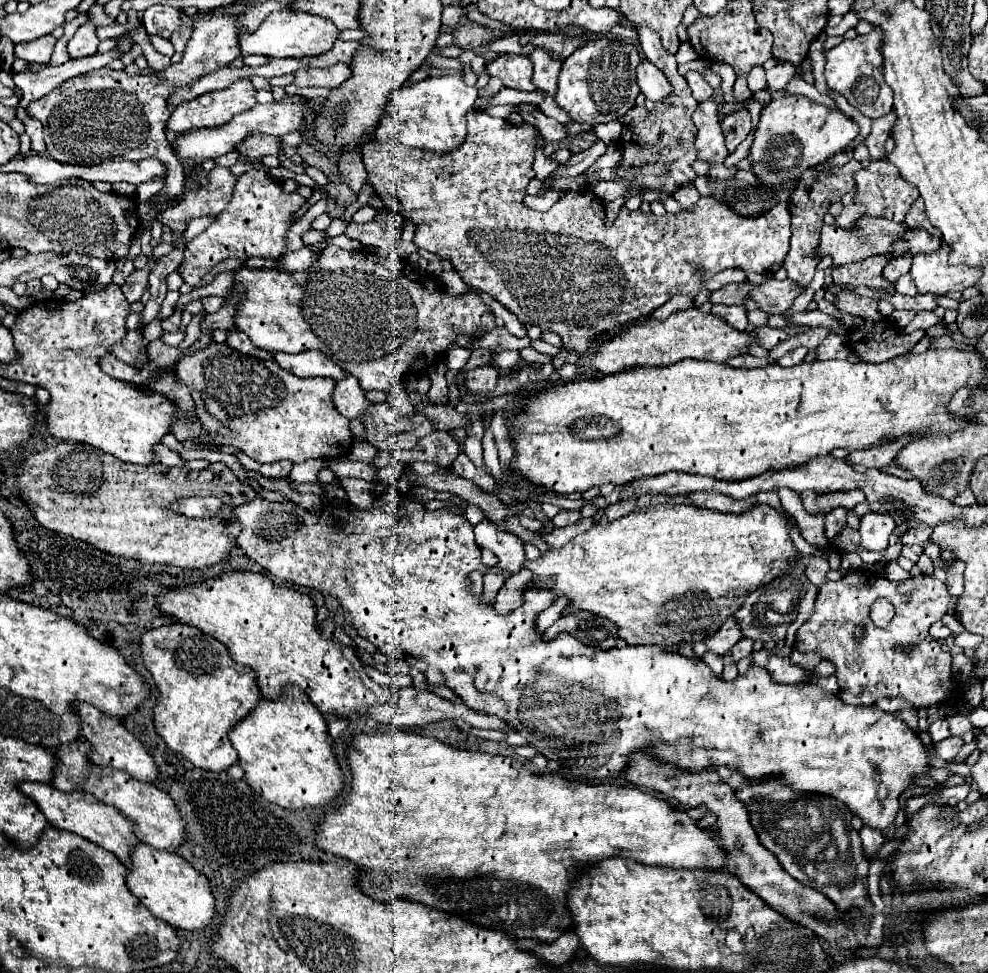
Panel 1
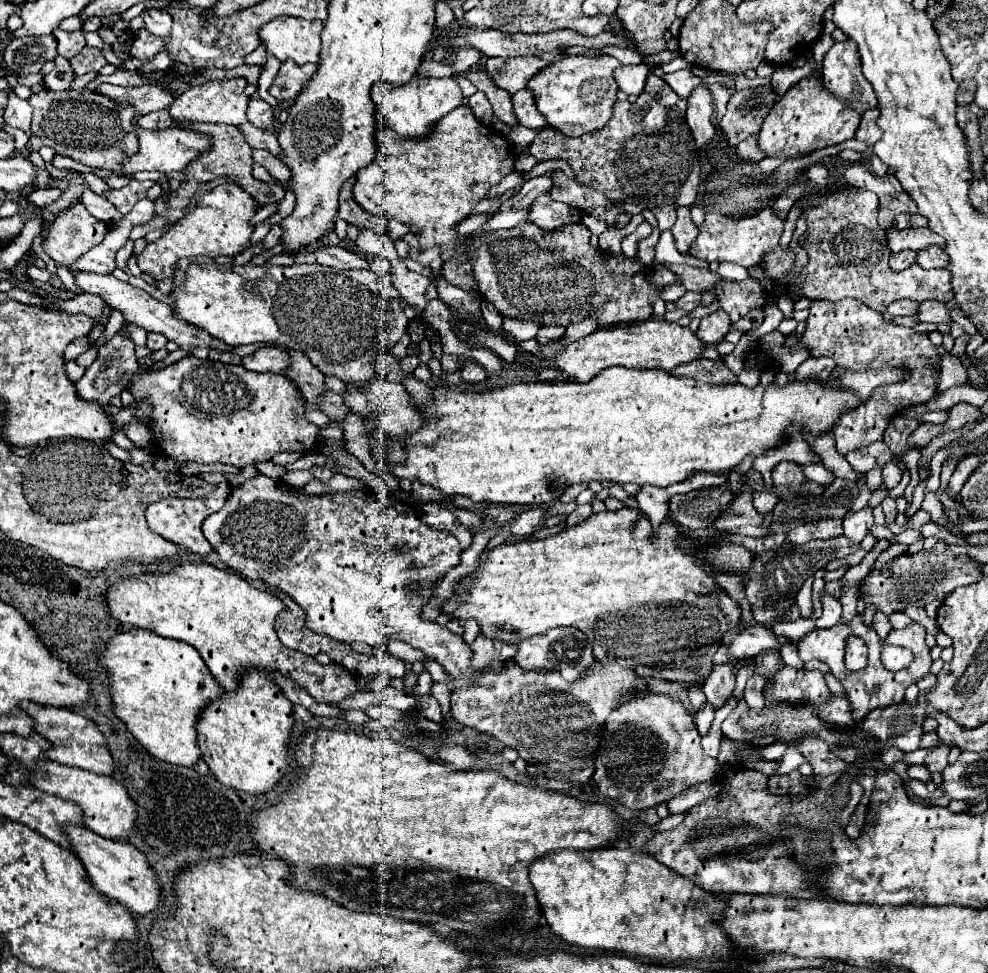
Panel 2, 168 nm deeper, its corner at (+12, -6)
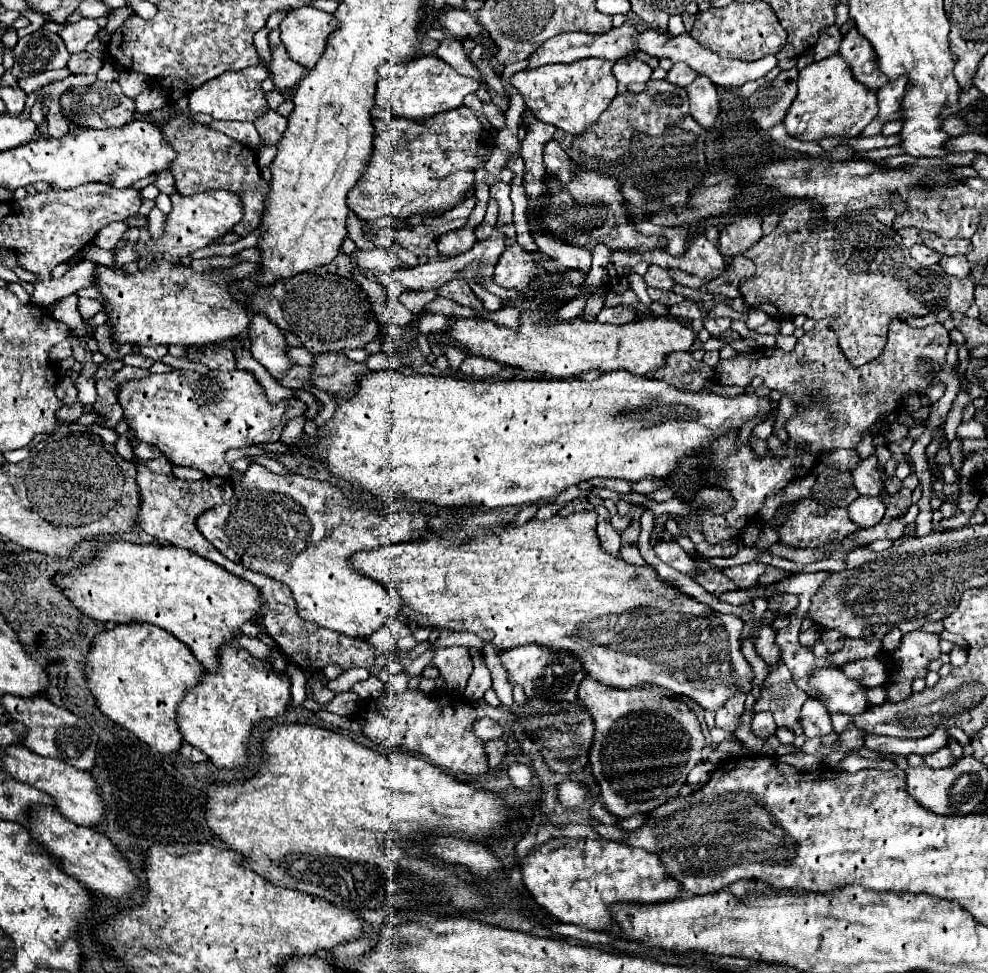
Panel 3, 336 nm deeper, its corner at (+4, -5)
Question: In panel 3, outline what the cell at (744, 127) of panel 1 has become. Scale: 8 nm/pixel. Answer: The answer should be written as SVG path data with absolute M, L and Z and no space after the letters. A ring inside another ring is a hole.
M799 69L781 71L775 81L763 83L757 93L753 93L747 103L753 115L753 121L761 131L769 131L773 125L781 123L787 115L795 95L797 95L797 75Z

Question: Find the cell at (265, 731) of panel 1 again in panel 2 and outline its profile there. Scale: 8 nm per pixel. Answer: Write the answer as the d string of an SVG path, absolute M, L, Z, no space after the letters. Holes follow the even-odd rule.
M259 670L245 674L245 686L237 694L225 692L221 700L205 708L205 716L197 724L199 746L203 760L209 764L215 778L239 792L263 796L275 790L291 770L291 732L295 726L293 704L285 698L279 684Z

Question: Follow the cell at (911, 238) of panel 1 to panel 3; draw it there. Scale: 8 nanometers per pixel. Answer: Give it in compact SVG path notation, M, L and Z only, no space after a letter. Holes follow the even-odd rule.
M957 255L957 257L943 257L941 259L941 269L953 277L967 277L969 275L969 263L965 255Z

